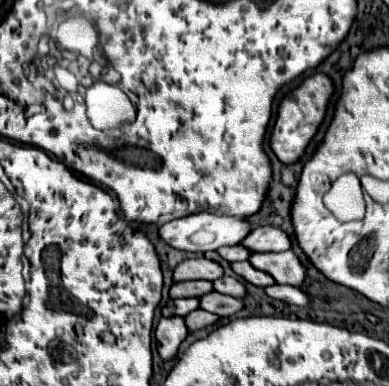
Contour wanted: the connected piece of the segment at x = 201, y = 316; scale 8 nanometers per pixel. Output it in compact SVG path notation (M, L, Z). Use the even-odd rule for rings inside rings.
M194 310L186 316L186 328L188 328L188 332L194 332L194 330L200 330L200 328L214 324L216 320L218 318L214 318L214 314L206 314L204 310Z

